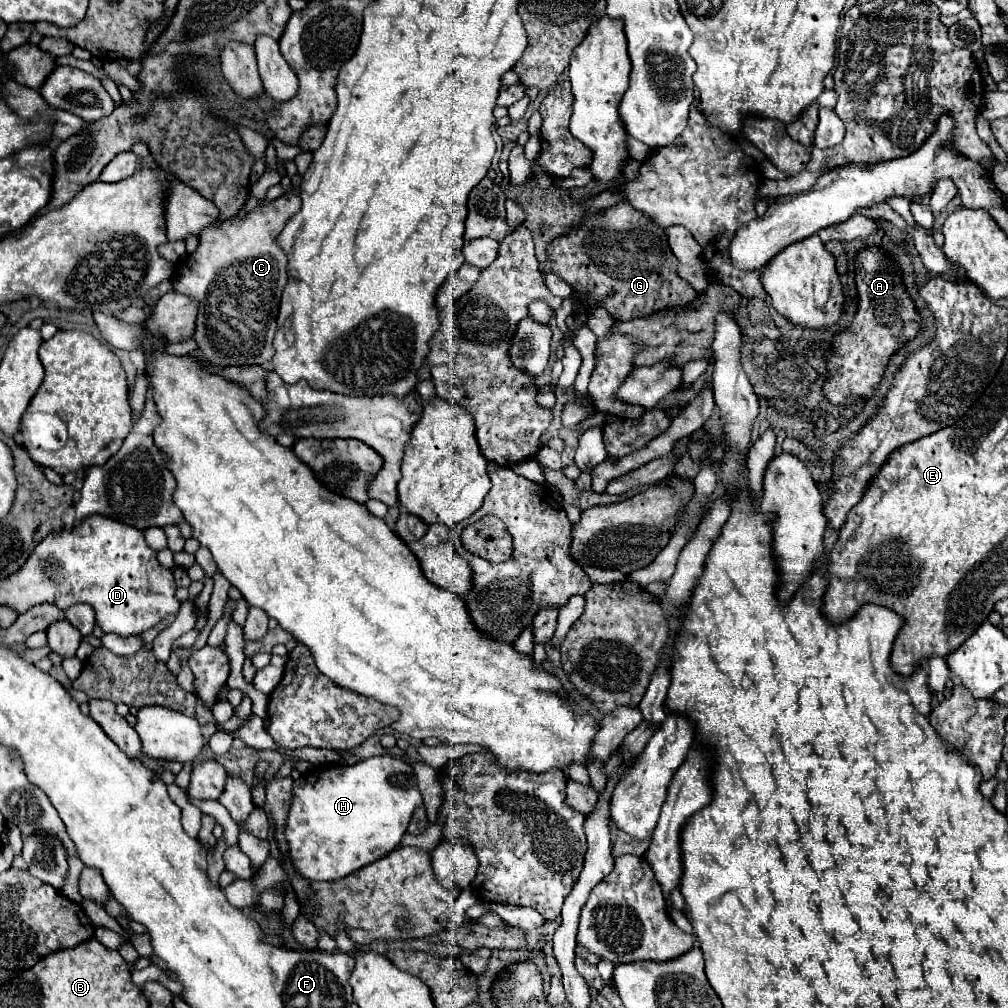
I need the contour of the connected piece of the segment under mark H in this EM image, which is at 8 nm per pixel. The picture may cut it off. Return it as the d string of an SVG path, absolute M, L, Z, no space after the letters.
M373 756L353 766L335 764L315 768L293 782L285 824L289 860L293 862L295 870L309 882L345 878L395 850L407 832L407 824L419 804L423 804L423 798L417 788L413 768L399 758Z

